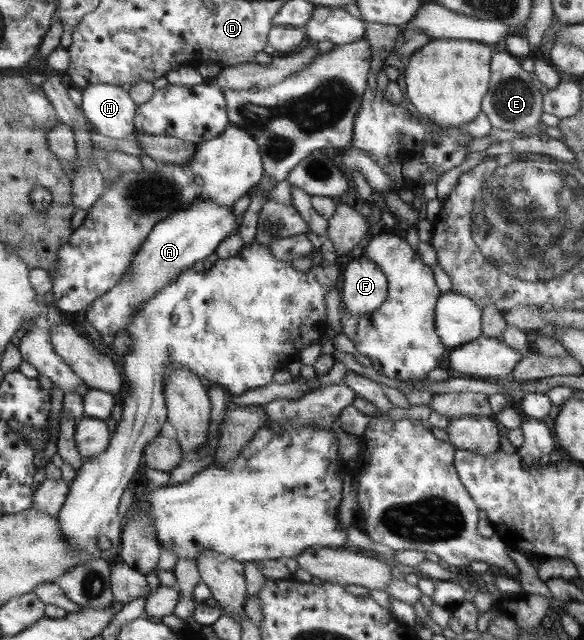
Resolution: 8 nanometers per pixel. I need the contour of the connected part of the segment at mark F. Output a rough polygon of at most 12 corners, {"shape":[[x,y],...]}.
{"shape":[[362,255],[347,264],[340,293],[351,315],[388,300],[388,277]]}

